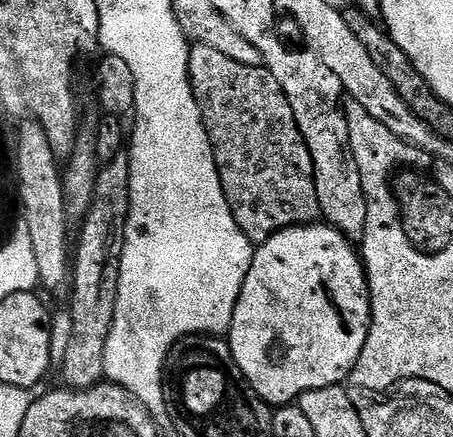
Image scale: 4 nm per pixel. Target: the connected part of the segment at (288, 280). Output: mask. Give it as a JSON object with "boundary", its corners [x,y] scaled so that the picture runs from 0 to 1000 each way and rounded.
{"boundary":[[[700,510],[695,515],[651,515],[638,524],[614,529],[596,547],[572,554],[563,563],[552,602],[552,620],[543,620],[543,648],[534,648],[534,666],[525,675],[525,693],[517,703],[517,730],[499,764],[508,803],[517,812],[517,831],[543,858],[552,886],[594,927],[616,931],[660,920],[664,899],[702,895],[711,886],[759,881],[775,865],[781,840],[799,812],[799,794],[808,794],[808,767],[821,737],[821,684],[812,673],[812,629],[804,618],[804,593],[788,563],[755,538],[735,515]]]}

